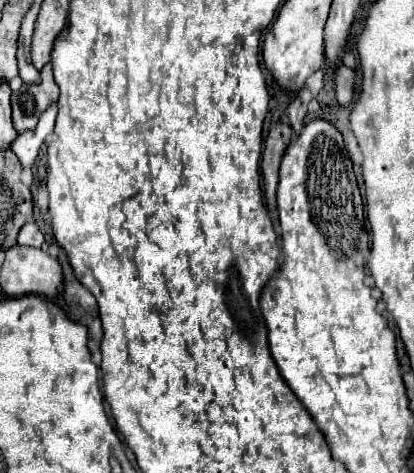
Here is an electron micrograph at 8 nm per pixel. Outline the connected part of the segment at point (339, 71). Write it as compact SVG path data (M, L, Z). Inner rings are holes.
M338 66L334 72L334 80L336 80L336 98L342 106L350 106L356 98L356 72L346 68L346 66Z

